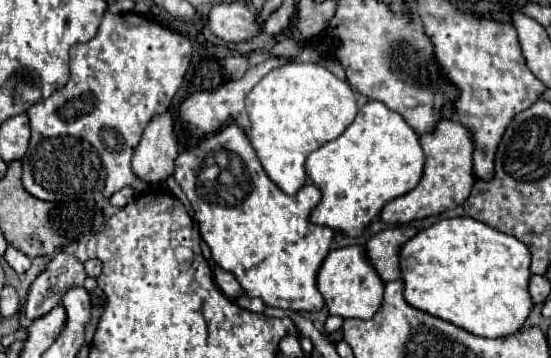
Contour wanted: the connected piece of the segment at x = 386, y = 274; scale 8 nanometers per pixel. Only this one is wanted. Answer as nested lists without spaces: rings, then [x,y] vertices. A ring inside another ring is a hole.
[[[393,226],[367,240],[365,244],[367,260],[383,282],[393,282],[401,278],[399,246],[403,246],[403,242],[407,242],[415,234],[417,230],[413,226]]]

